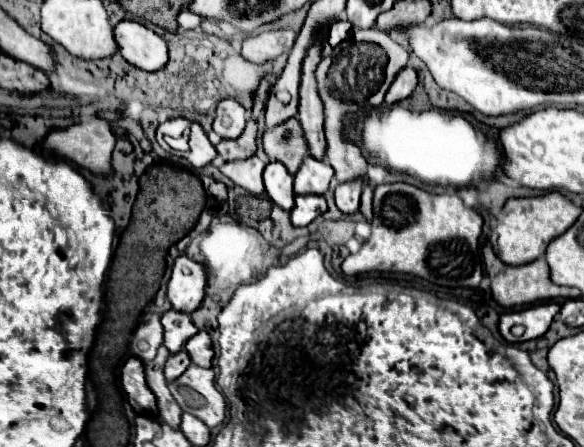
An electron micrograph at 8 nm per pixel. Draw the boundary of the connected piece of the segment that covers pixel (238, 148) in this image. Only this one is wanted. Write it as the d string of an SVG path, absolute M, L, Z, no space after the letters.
M252 120L252 128L246 128L236 140L222 140L216 150L218 154L228 162L228 160L244 160L256 154L256 120Z

